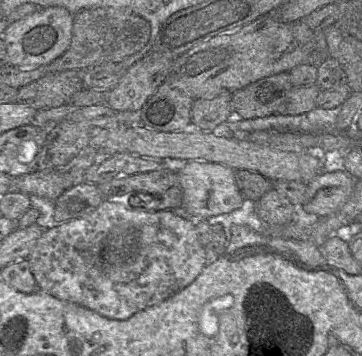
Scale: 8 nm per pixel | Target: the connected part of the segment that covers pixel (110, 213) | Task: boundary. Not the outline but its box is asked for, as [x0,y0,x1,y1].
[27,194,207,320]

